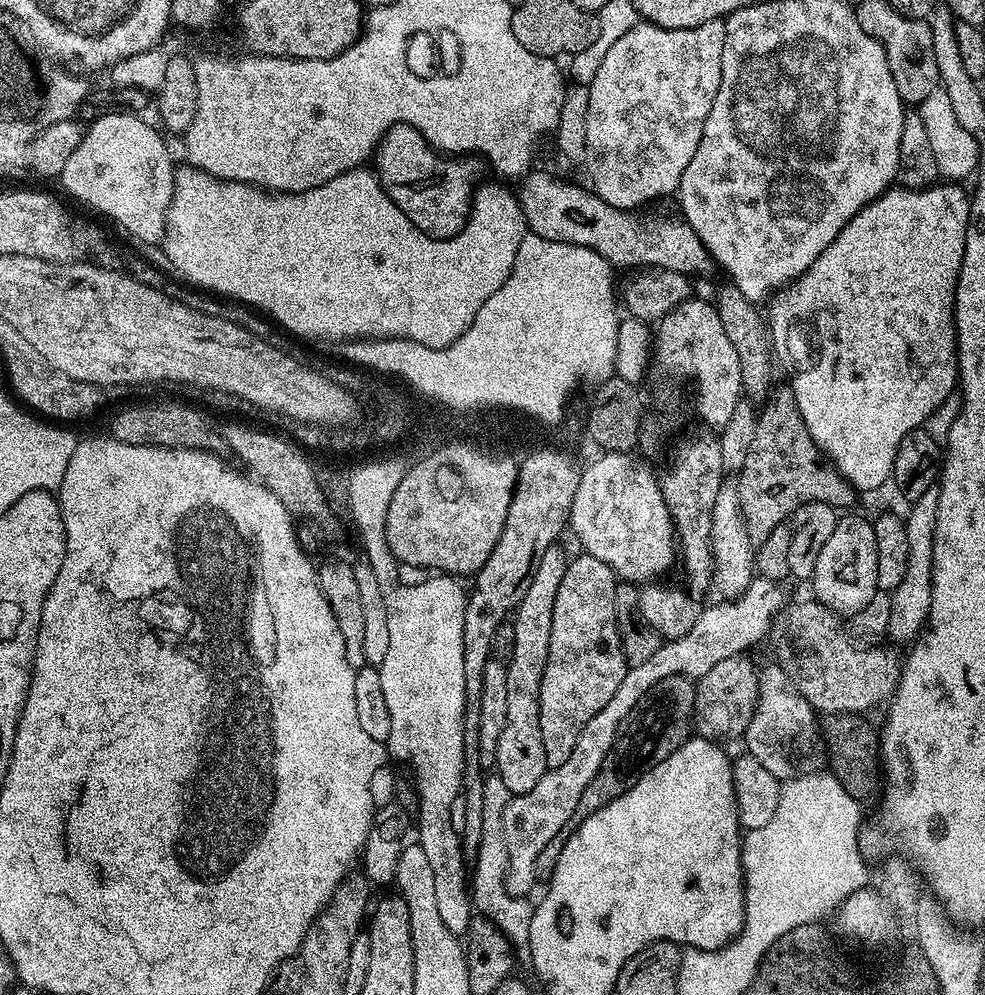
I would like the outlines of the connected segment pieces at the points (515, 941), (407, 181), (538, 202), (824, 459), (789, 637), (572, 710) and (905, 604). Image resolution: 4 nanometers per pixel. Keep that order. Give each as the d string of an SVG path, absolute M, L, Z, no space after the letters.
M490 774L485 777L482 838L480 840L479 848L474 855L474 861L476 862L474 864L474 870L472 866L472 873L470 876L470 897L471 903L479 915L484 915L490 919L515 947L519 948L520 946L520 948L524 948L527 947L529 942L530 922L532 921L532 909L534 906L533 903L525 897L510 895L508 893L508 888L505 886L505 874L506 870L509 869L509 855L506 851L505 840L505 810L512 798L512 792L507 789L506 782L503 782L500 776Z
M396 124L380 140L374 153L374 171L389 198L433 240L447 240L464 227L472 206L472 168L464 158L449 158L426 142L417 128Z
M539 170L527 173L519 184L518 199L520 209L524 211L527 231L538 234L538 238L586 246L602 254L602 258L606 258L617 269L647 266L652 270L693 274L708 272L712 266L714 268L712 253L679 215L654 216L650 222L639 220L635 211L615 208L602 202L599 194L585 185L584 189L580 184L567 184Z
M788 386L773 387L768 393L766 403L759 409L750 451L747 452L746 462L738 473L738 487L742 518L746 522L746 534L750 534L750 542L754 546L766 542L770 530L785 523L795 514L798 506L806 502L826 502L837 510L848 510L851 509L848 507L855 502L856 496L858 497L857 489L853 488L852 483L833 466L832 461L814 442L814 438L810 438L810 430L806 430L806 422L802 422L802 414L798 410L792 389Z
M809 598L809 600L800 600L797 604L791 604L789 603L772 622L770 641L772 640L772 648L776 651L774 660L792 679L794 686L798 686L802 698L806 698L806 702L810 702L810 706L815 708L817 713L854 712L864 714L869 711L867 708L872 708L875 704L882 703L881 705L883 705L885 702L891 701L900 681L901 657L899 659L892 652L884 653L883 647L880 646L865 648L857 646L842 627L841 621L815 599Z
M587 554L573 555L566 566L562 586L558 586L558 598L554 598L554 622L550 622L550 654L546 658L546 670L542 674L542 686L538 698L539 722L542 726L542 746L546 750L549 768L562 766L574 750L586 722L614 698L622 678L628 672L628 660L622 650L618 618L614 614L614 594L618 577L606 562Z
M939 487L926 490L922 498L911 501L909 512L906 512L904 525L906 539L910 545L910 562L906 565L906 578L902 578L902 586L891 592L892 613L887 635L896 644L911 645L924 631L930 614L932 601L932 571L934 570L934 526L938 518Z

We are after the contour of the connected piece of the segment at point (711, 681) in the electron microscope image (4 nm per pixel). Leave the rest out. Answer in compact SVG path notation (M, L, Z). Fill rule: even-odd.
M741 654L722 658L718 666L706 670L706 674L695 681L694 728L703 739L724 742L727 736L740 738L750 726L760 689L760 672L750 657Z

